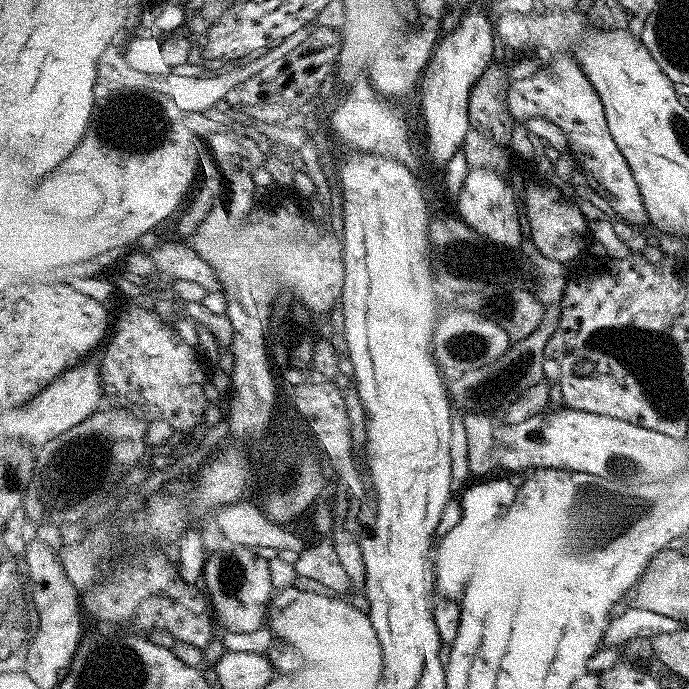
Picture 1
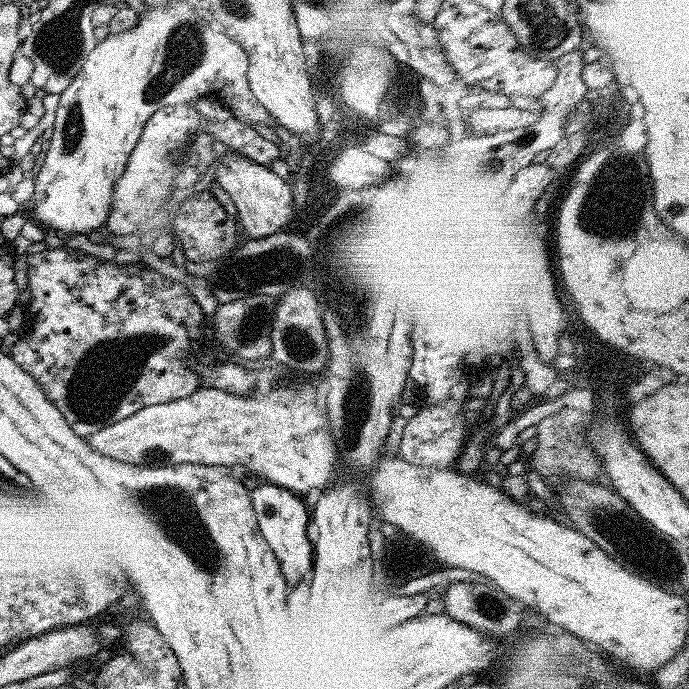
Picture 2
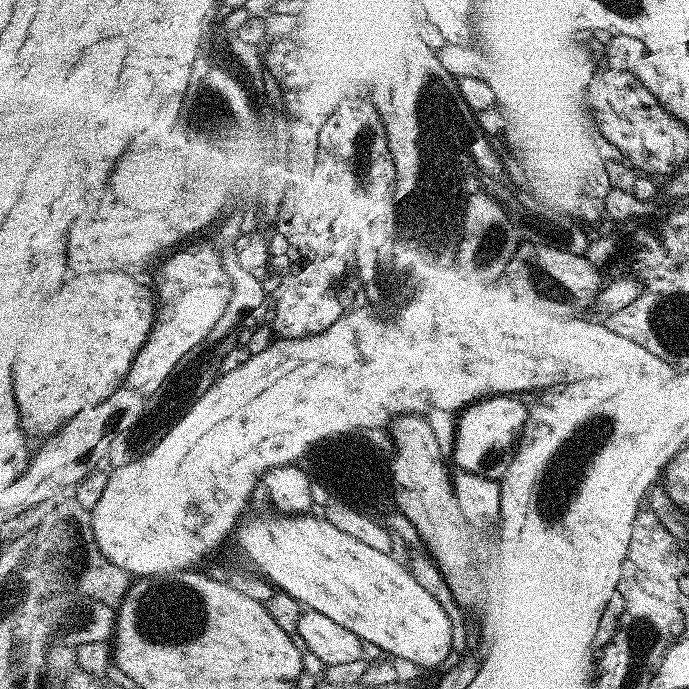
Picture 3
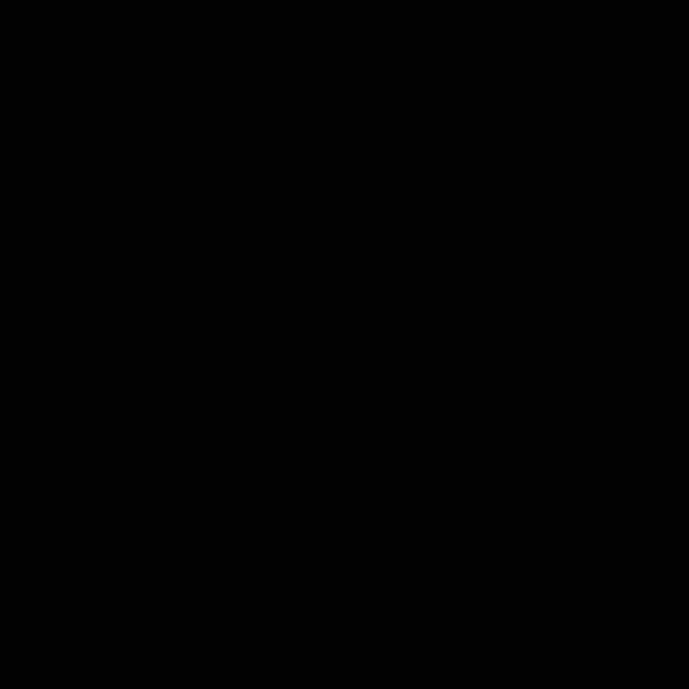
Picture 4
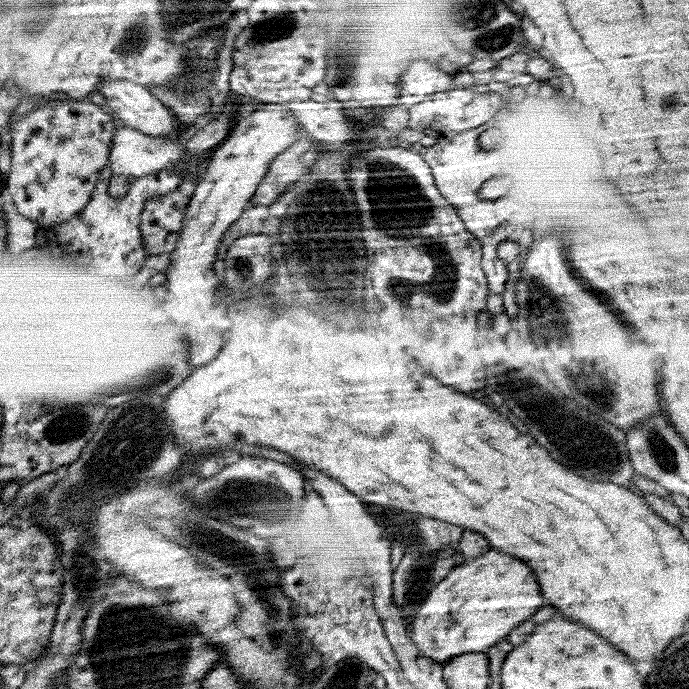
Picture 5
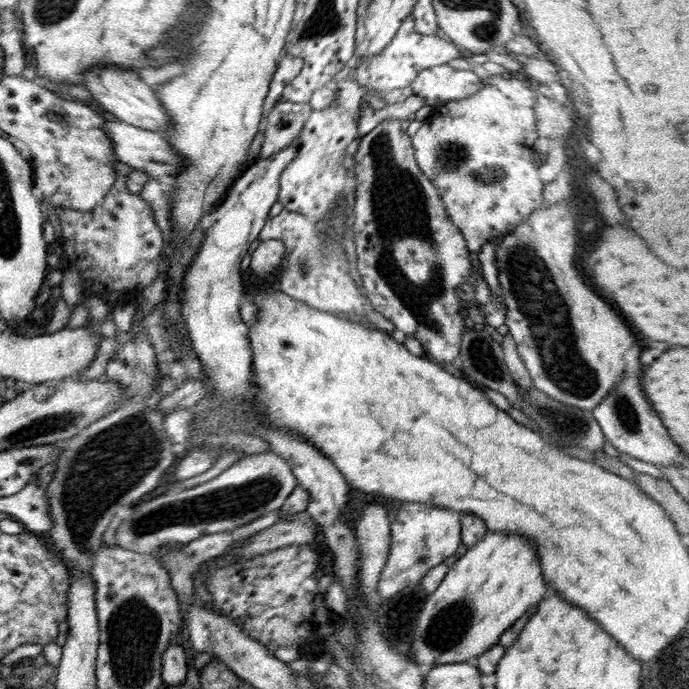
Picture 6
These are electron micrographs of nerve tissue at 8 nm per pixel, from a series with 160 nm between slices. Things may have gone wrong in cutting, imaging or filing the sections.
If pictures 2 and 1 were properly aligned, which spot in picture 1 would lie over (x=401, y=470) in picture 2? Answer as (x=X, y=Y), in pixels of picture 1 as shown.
(x=349, y=445)

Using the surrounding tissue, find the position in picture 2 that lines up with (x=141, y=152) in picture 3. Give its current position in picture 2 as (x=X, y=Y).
(x=665, y=249)

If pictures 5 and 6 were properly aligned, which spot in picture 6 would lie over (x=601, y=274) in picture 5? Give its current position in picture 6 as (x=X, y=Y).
(x=604, y=285)

